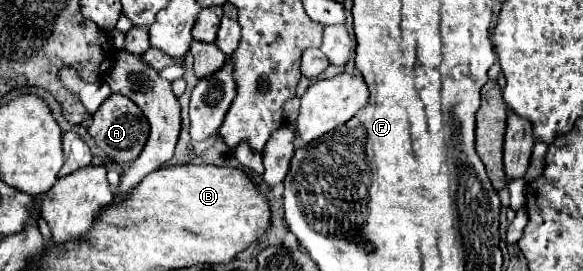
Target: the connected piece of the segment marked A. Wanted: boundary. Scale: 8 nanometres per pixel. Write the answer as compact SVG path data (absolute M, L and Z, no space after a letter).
M110 95L100 107L98 111L92 115L90 125L88 125L88 133L92 135L92 139L96 141L96 145L118 165L130 163L140 155L140 149L144 145L144 141L148 139L148 121L146 117L140 113L138 105L134 101L130 101L124 95Z

